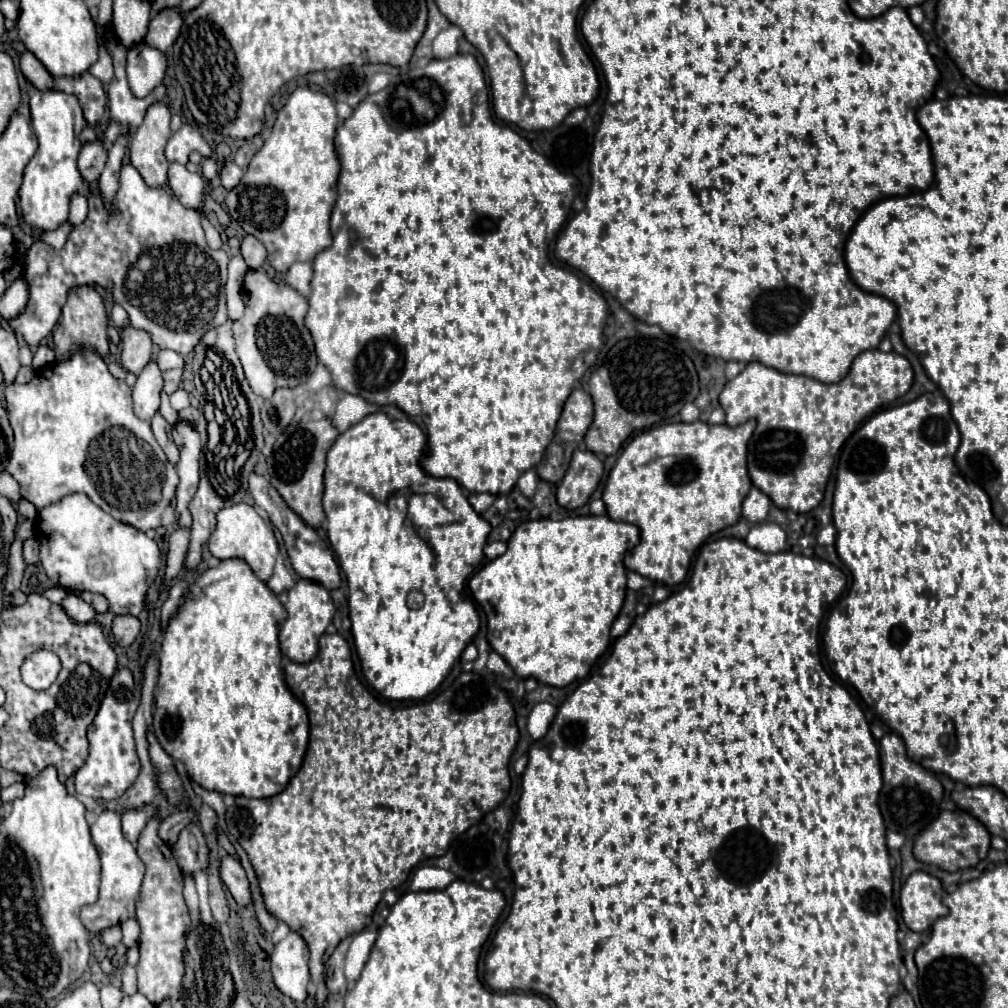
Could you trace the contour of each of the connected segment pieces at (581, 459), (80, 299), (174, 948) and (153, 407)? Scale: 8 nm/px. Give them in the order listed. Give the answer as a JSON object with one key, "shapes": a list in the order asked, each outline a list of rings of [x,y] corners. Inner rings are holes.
{"shapes":[[[[574,450],[572,462],[556,488],[556,500],[562,508],[574,510],[588,502],[602,478],[602,460],[590,450]]],[[[74,286],[68,292],[68,300],[62,308],[62,318],[54,330],[54,352],[56,360],[68,360],[76,348],[86,346],[86,348],[96,348],[100,356],[108,356],[108,316],[104,310],[102,296],[96,292],[94,286]]],[[[160,818],[148,820],[136,846],[138,856],[146,866],[146,874],[140,886],[140,900],[136,904],[136,920],[140,924],[140,960],[136,964],[138,992],[144,994],[154,1006],[160,1004],[164,996],[180,996],[180,980],[184,976],[180,956],[184,948],[184,932],[190,926],[188,906],[182,898],[182,872],[172,856],[170,846],[164,844],[158,836],[158,826]]],[[[150,360],[148,366],[138,374],[138,380],[132,388],[136,416],[140,416],[142,420],[150,420],[158,412],[162,388],[164,388],[162,370],[154,360]]]]}

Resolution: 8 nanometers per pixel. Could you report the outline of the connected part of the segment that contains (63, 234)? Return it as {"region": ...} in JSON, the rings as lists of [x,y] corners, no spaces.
{"region":[[[64,222],[64,224],[60,224],[56,230],[44,230],[42,234],[40,234],[40,240],[42,242],[46,242],[46,244],[50,244],[52,248],[62,248],[64,246],[64,240],[68,238],[68,232],[72,230],[72,226],[68,224],[68,222]]]}

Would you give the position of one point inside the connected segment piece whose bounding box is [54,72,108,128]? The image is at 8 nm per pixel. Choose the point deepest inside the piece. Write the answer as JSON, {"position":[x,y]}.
{"position":[90,92]}

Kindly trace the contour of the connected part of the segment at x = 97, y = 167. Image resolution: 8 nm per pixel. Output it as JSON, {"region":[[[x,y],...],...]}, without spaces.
{"region":[[[100,140],[84,144],[78,156],[78,170],[86,182],[94,182],[100,178],[100,172],[106,164],[106,148]]]}

